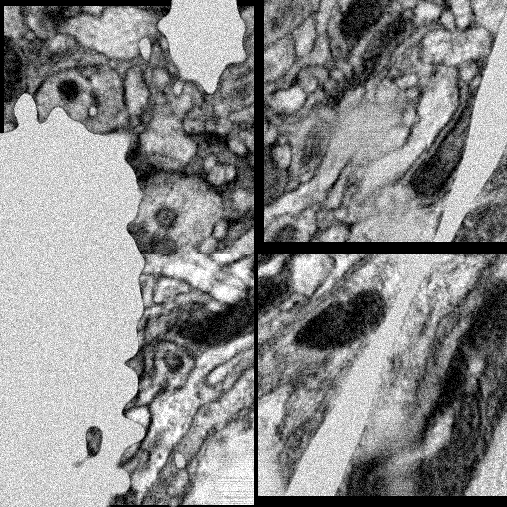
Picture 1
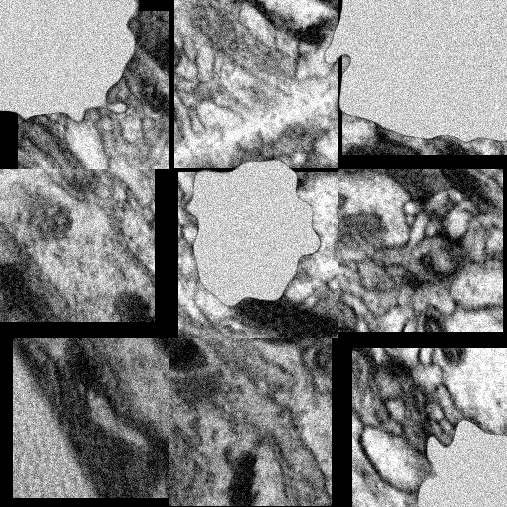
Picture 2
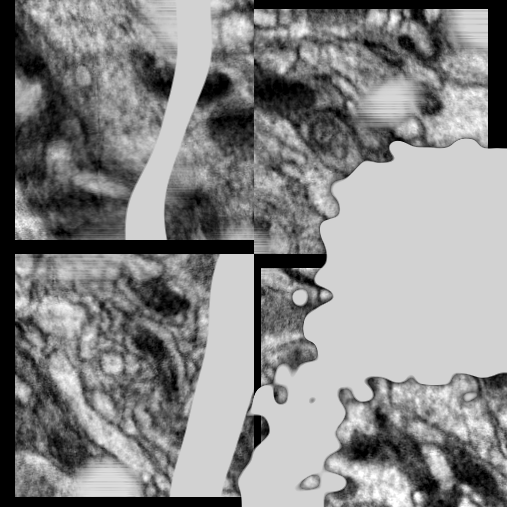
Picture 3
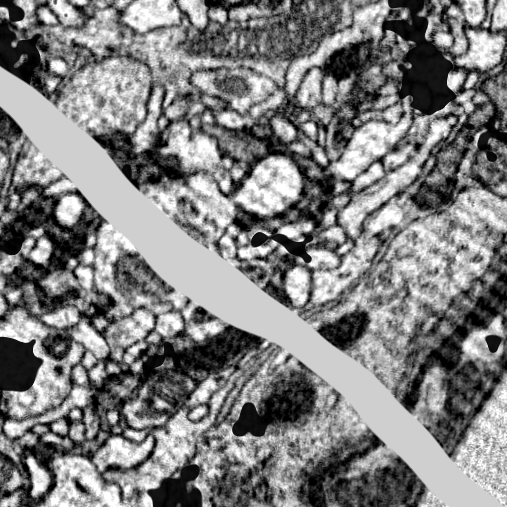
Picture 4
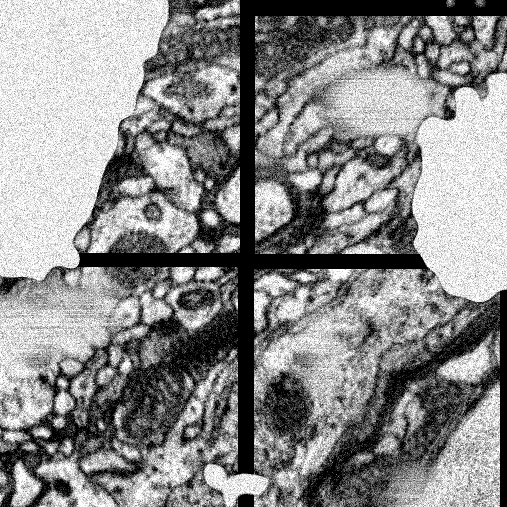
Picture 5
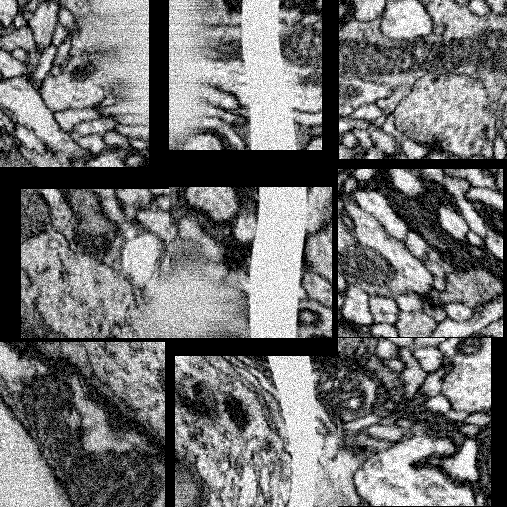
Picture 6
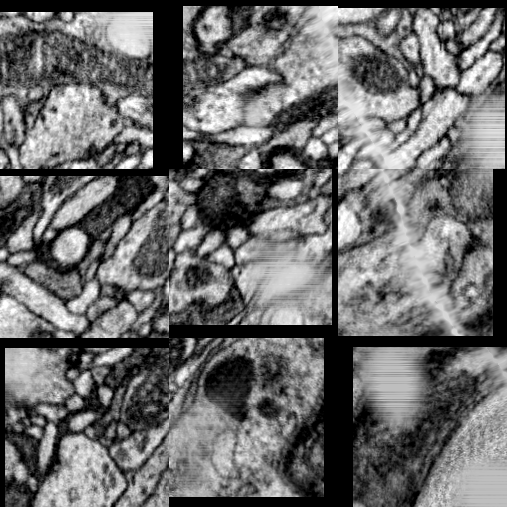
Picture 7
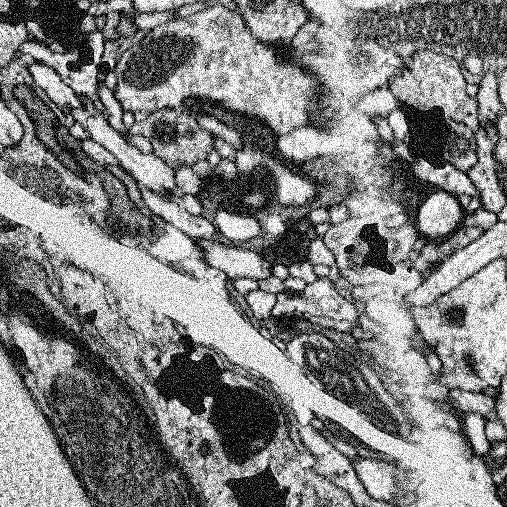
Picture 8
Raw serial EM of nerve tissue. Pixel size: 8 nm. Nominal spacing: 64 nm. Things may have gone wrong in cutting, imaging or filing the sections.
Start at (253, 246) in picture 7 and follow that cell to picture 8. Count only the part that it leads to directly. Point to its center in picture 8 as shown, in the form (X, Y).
(274, 285)

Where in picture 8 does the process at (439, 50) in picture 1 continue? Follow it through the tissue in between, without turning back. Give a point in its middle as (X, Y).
(205, 53)

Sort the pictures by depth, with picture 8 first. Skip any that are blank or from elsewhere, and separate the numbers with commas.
8, 7, 6, 5, 4, 3, 2, 1

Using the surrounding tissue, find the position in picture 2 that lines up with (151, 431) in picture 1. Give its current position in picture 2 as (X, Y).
(359, 452)

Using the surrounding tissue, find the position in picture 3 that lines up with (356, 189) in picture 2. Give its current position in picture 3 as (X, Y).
(367, 474)

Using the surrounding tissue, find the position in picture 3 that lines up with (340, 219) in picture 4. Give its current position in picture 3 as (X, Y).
(163, 475)

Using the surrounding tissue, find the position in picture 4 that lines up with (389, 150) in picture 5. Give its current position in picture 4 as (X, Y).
(391, 120)

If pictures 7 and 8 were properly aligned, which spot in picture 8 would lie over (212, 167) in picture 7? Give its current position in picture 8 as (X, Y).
(330, 186)

